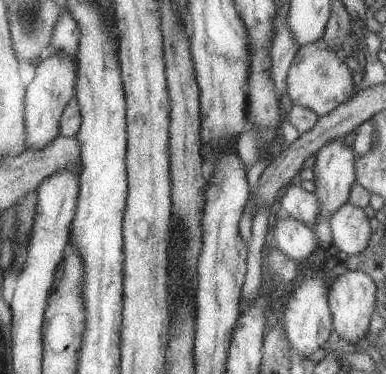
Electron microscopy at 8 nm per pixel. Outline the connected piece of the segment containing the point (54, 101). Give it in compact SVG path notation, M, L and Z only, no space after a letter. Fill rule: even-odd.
M56 51L35 65L33 79L25 86L24 96L27 150L42 148L58 136L60 115L67 102L75 96L76 69L77 63L75 63L75 60L62 51Z

